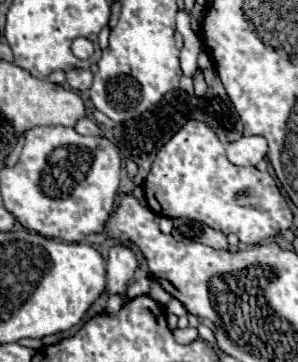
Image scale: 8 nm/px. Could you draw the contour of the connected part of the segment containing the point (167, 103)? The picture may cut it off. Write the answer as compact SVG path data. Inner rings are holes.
M214 68L206 70L206 84L208 84L208 92L202 98L188 94L184 90L168 92L156 104L154 110L148 110L142 116L128 120L128 122L124 122L124 126L120 126L120 136L116 136L116 146L122 156L128 156L130 160L134 160L138 164L138 176L134 178L134 182L138 186L144 182L144 178L152 166L154 154L162 148L162 142L168 142L174 136L174 132L178 132L178 128L182 128L182 124L186 124L186 120L200 120L200 122L208 124L216 132L216 136L222 140L222 144L242 138L240 116L238 116L236 108L232 106L228 94L224 92L224 86Z

